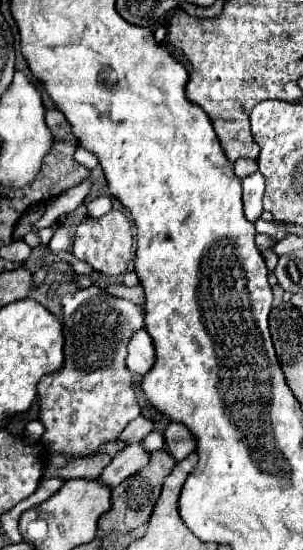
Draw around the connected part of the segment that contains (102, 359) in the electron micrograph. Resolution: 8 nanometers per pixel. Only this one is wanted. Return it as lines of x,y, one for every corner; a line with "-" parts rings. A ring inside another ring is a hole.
98,286
66,294
62,298
62,310
64,310
62,322
66,336
66,348
64,348
66,362
62,370
46,374
38,384
40,420
46,426
42,442
50,452
84,456
96,452
100,444
116,440
120,432
126,428
126,424
132,422
136,416
140,416
140,406
132,390
132,372
126,368
126,354
128,354
126,346
132,334
144,328
144,310
134,302
110,296

